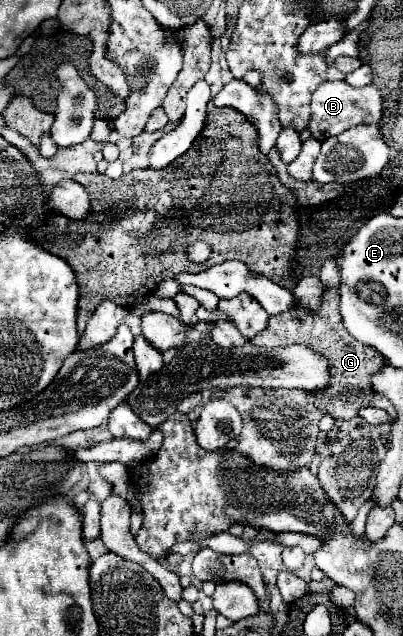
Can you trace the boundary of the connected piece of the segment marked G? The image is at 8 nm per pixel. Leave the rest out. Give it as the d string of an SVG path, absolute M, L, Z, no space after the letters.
M330 288L324 292L324 304L318 312L310 312L302 306L294 306L292 310L288 310L284 314L270 316L264 332L254 336L250 342L254 346L268 346L268 348L306 344L314 352L326 356L330 360L330 374L332 374L330 386L326 390L312 392L310 396L314 396L314 402L324 406L330 416L350 420L358 414L358 408L370 406L370 400L374 396L374 390L370 386L370 378L382 368L382 354L378 350L354 340L346 332L346 328L342 326L342 320L340 320L338 302L340 302L338 290Z

